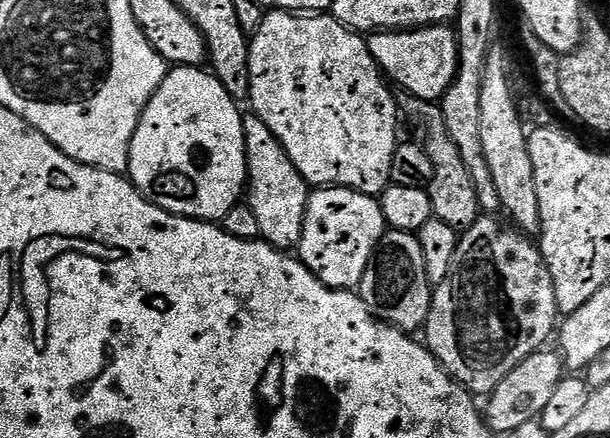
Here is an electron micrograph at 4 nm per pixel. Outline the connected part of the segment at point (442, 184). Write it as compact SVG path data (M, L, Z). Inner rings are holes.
M405 95L402 100L402 108L409 112L412 116L420 119L420 128L424 131L422 143L426 154L430 154L430 162L434 166L434 178L426 189L430 198L430 206L432 207L432 215L435 219L446 222L446 226L463 230L470 227L475 220L480 219L482 213L480 211L480 203L478 202L478 194L474 186L474 178L470 178L470 170L466 170L466 162L462 162L462 153L458 151L458 145L454 143L454 138L450 138L450 130L446 130L446 118L442 118L442 110L439 103L430 100L420 100L416 96Z

